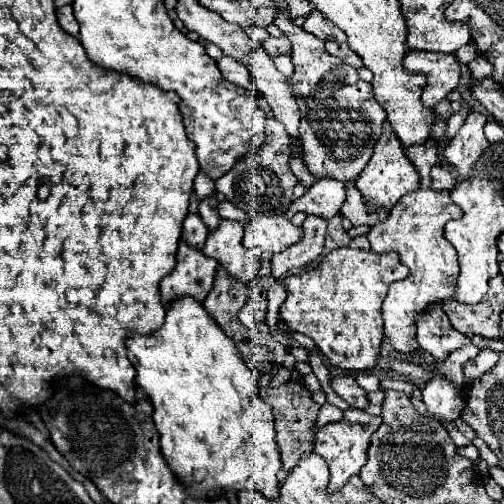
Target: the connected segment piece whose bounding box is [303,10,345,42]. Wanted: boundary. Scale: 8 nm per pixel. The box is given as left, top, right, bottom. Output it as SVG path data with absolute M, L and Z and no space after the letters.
M313 10L307 18L305 18L305 24L303 28L307 32L311 32L313 36L321 38L321 40L335 40L335 42L345 42L345 34L343 30L339 30L337 26L333 26L331 20L323 18L323 14L319 10Z

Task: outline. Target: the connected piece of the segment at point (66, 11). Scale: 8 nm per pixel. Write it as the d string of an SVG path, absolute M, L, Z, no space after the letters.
M69 4L63 6L63 8L57 8L57 20L59 20L61 28L63 28L67 34L71 34L71 36L79 34L79 24L75 22L75 16L73 16L73 10L71 10Z

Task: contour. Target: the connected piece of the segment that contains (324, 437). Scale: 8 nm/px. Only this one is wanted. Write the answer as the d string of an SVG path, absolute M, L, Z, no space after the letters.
M349 408L343 412L343 418L339 422L329 422L323 428L319 428L319 432L315 434L315 452L319 456L323 456L325 462L329 464L329 472L331 472L331 480L329 480L329 488L327 488L329 492L343 488L343 484L353 474L359 474L359 470L363 468L363 464L367 460L369 438L379 428L379 424L381 424L381 416L371 416L363 410Z

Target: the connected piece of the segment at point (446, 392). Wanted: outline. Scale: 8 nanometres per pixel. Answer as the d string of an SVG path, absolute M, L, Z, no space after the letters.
M433 378L423 388L423 402L431 418L457 420L463 412L459 390L445 378Z

